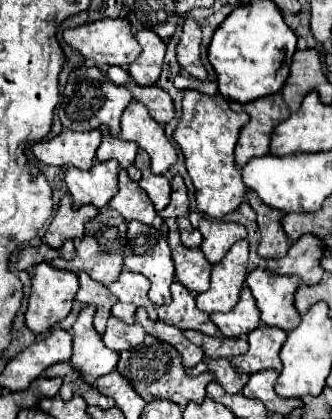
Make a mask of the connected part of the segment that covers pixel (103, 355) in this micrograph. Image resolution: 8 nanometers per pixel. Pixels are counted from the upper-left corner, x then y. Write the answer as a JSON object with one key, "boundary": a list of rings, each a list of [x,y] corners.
{"boundary":[[[87,305],[71,327],[73,335],[71,367],[77,369],[87,383],[95,383],[99,377],[111,373],[117,365],[119,355],[107,349],[107,345],[103,345],[101,335],[93,327],[93,315],[95,307]]]}

